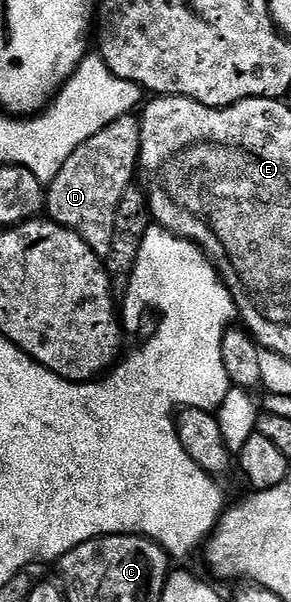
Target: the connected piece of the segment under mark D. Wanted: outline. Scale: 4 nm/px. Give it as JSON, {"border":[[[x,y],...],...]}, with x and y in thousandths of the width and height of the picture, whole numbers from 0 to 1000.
{"border":[[[457,189],[381,203],[381,209],[340,216],[326,229],[299,229],[299,236],[285,236],[285,243],[271,243],[271,249],[258,249],[230,269],[216,269],[216,282],[203,282],[203,289],[189,289],[189,296],[162,307],[155,342],[165,364],[285,395],[285,402],[299,402],[333,425],[368,429],[381,422],[381,394],[395,389],[395,349],[409,349],[409,329],[423,329],[423,322],[460,304],[457,277],[474,277],[481,254],[485,201]]]}

